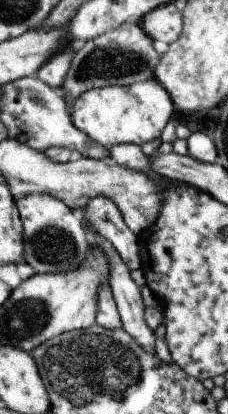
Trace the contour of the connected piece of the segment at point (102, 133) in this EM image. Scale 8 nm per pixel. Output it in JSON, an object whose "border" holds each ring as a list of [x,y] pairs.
{"border":[[[155,80],[129,86],[111,85],[91,89],[78,96],[71,108],[76,127],[110,150],[125,143],[144,146],[161,138],[165,126],[173,118],[173,112],[175,106],[169,92]]]}

